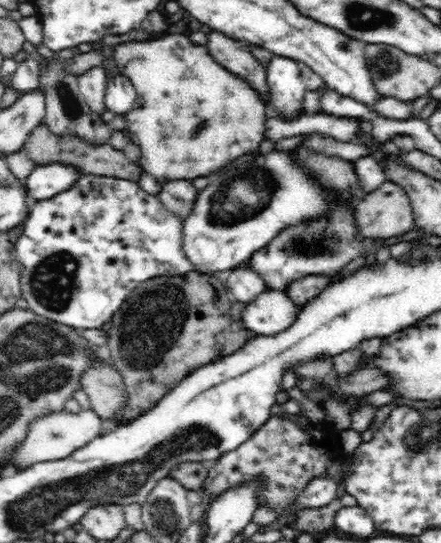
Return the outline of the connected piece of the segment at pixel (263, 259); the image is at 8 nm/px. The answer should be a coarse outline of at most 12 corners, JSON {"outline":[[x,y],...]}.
{"outline":[[351,204],[287,228],[245,262],[269,289],[333,276],[359,240]]}

